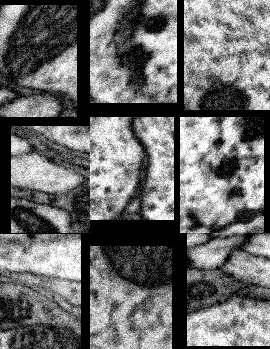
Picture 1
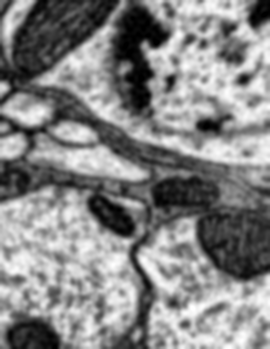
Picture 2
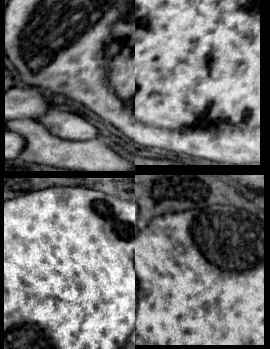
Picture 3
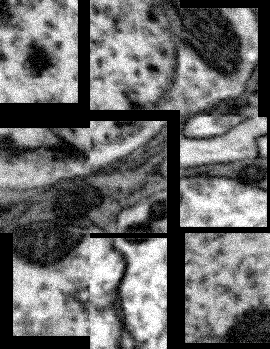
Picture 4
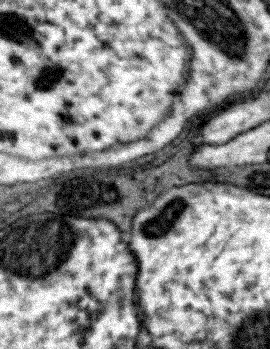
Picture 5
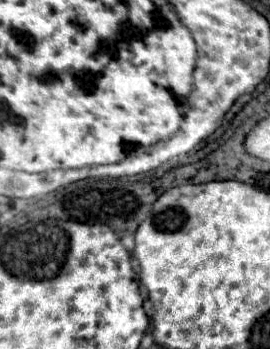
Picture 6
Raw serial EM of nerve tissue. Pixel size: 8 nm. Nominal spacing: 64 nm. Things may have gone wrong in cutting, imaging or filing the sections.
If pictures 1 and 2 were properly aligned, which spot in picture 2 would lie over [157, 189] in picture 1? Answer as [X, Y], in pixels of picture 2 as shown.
[163, 319]

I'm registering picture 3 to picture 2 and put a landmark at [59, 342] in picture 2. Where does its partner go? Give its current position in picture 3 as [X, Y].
[63, 345]

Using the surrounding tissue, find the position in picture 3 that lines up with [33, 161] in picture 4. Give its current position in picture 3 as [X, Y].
[226, 140]

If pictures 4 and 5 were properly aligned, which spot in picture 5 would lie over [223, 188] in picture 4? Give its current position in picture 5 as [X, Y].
[227, 194]

